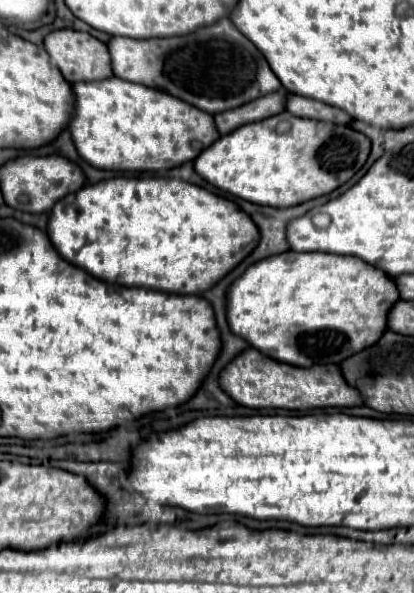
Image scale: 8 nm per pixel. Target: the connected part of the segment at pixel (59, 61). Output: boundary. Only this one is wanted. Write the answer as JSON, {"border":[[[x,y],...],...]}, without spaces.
{"border":[[[61,29],[53,31],[51,35],[45,37],[45,49],[53,63],[61,69],[63,77],[69,83],[81,83],[81,81],[103,81],[113,77],[113,67],[111,67],[111,55],[109,49],[103,41],[91,37],[89,33],[73,31],[73,29]]]}

